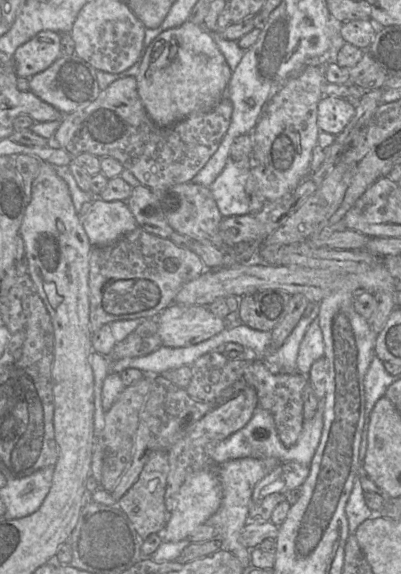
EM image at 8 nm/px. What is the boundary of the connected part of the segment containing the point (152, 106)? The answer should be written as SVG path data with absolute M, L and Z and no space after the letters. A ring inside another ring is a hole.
M187 20L179 27L163 31L149 44L135 77L149 118L158 127L166 127L191 114L212 111L226 96L231 76L212 33Z

